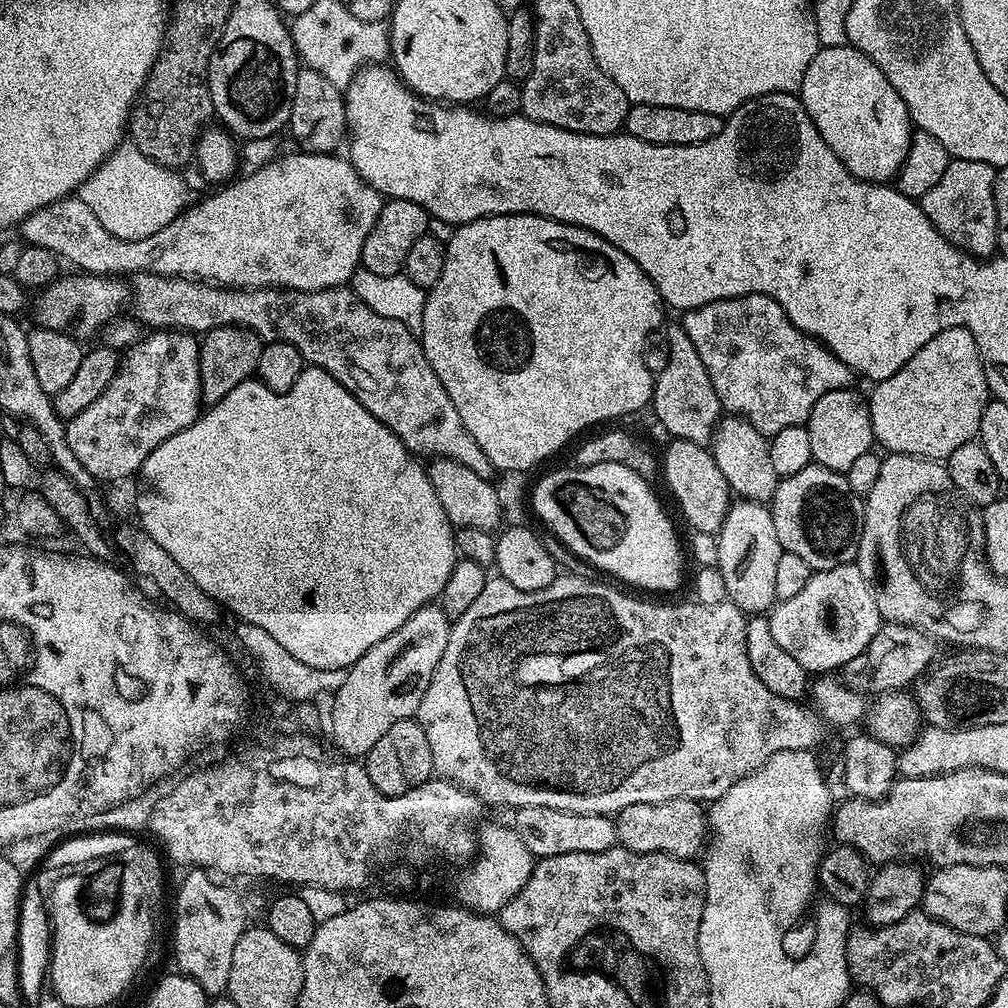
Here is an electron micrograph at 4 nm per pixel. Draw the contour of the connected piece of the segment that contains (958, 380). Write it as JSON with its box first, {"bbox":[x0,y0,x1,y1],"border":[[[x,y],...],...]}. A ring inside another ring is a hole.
{"bbox":[867,328,990,461],"border":[[[951,328],[942,330],[942,334],[934,334],[898,374],[890,374],[890,378],[879,381],[876,388],[867,397],[870,410],[870,422],[876,435],[875,443],[880,444],[889,453],[901,452],[907,456],[922,456],[925,460],[947,461],[958,446],[966,446],[966,442],[976,440],[980,434],[982,410],[986,410],[990,399],[988,390],[988,373],[986,365],[980,358],[980,351],[974,342],[974,334],[968,328]]]}

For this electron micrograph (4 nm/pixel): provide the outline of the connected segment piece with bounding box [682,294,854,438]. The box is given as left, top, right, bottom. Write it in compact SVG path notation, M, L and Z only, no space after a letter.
M766 294L710 302L683 313L682 327L694 342L725 413L748 420L765 438L786 426L807 425L814 402L830 390L851 388L854 373L819 340L808 336Z

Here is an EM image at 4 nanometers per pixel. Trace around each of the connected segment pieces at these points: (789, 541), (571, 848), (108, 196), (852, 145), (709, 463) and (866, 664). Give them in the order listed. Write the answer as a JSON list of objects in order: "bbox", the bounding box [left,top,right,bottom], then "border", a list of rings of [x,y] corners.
[{"bbox":[770,462,864,572],"border":[[[815,462],[807,464],[798,474],[783,477],[777,484],[770,501],[774,530],[778,530],[778,542],[783,551],[798,554],[817,572],[825,572],[843,564],[851,564],[858,554],[864,525],[864,501],[850,490],[850,482],[843,472],[835,472]]]},{"bbox":[514,806,617,858],"border":[[[526,806],[515,809],[514,827],[526,842],[533,857],[543,858],[554,854],[578,854],[579,852],[601,852],[617,847],[616,822],[612,816],[594,814],[570,814],[562,810],[550,810],[550,806]]]},{"bbox":[78,142,189,241],"border":[[[131,142],[121,143],[104,159],[104,164],[78,189],[80,199],[94,210],[98,222],[118,238],[138,241],[158,234],[162,226],[170,226],[189,207],[188,184],[174,168],[167,168],[142,154]]]},{"bbox":[798,44,914,184],"border":[[[851,44],[833,48],[821,48],[820,53],[806,66],[806,74],[802,78],[802,86],[798,93],[800,105],[810,114],[810,122],[822,134],[826,146],[834,150],[834,154],[860,180],[865,180],[871,184],[883,184],[891,181],[900,173],[902,162],[910,150],[914,125],[912,119],[908,117],[906,102],[898,98],[898,90],[886,82],[886,74],[866,58]]]},{"bbox":[662,439,732,535],"border":[[[671,439],[663,449],[662,478],[666,480],[685,520],[693,531],[717,535],[732,505],[732,491],[711,451],[688,439]]]},{"bbox":[843,623,938,694],"border":[[[881,623],[878,634],[874,634],[870,646],[866,646],[866,650],[858,654],[858,658],[844,664],[843,682],[847,688],[865,694],[883,694],[907,689],[913,681],[923,677],[932,667],[937,659],[936,648],[938,648],[937,641],[916,628],[905,624]]]}]

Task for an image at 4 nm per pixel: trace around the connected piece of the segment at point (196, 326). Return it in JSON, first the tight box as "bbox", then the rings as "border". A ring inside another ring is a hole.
{"bbox":[130,272,493,477],"border":[[[142,272],[133,275],[130,280],[130,312],[140,324],[152,330],[172,329],[203,334],[218,326],[238,326],[239,328],[249,328],[251,332],[258,333],[261,340],[265,342],[273,340],[290,342],[290,346],[294,346],[294,350],[298,350],[311,367],[326,370],[335,380],[342,382],[342,386],[346,386],[346,390],[350,390],[350,394],[354,394],[354,398],[358,398],[358,402],[362,402],[362,406],[366,406],[366,410],[370,410],[370,414],[374,414],[374,418],[378,418],[378,422],[387,426],[408,447],[409,452],[420,458],[428,456],[427,458],[462,462],[462,466],[474,470],[474,474],[479,476],[491,477],[493,475],[492,463],[486,458],[486,454],[482,454],[478,442],[474,442],[474,438],[470,438],[470,430],[466,430],[466,426],[462,426],[462,418],[458,418],[458,410],[454,410],[454,402],[450,402],[450,394],[446,394],[446,386],[442,386],[442,382],[438,382],[438,374],[434,374],[417,333],[402,326],[402,322],[394,322],[394,318],[382,318],[382,314],[374,314],[374,310],[370,310],[370,306],[366,306],[366,302],[362,302],[362,298],[358,298],[358,294],[354,294],[351,287],[327,288],[317,292],[293,292],[282,288],[222,288],[199,280],[186,280],[179,276],[159,276],[153,272]]]}

